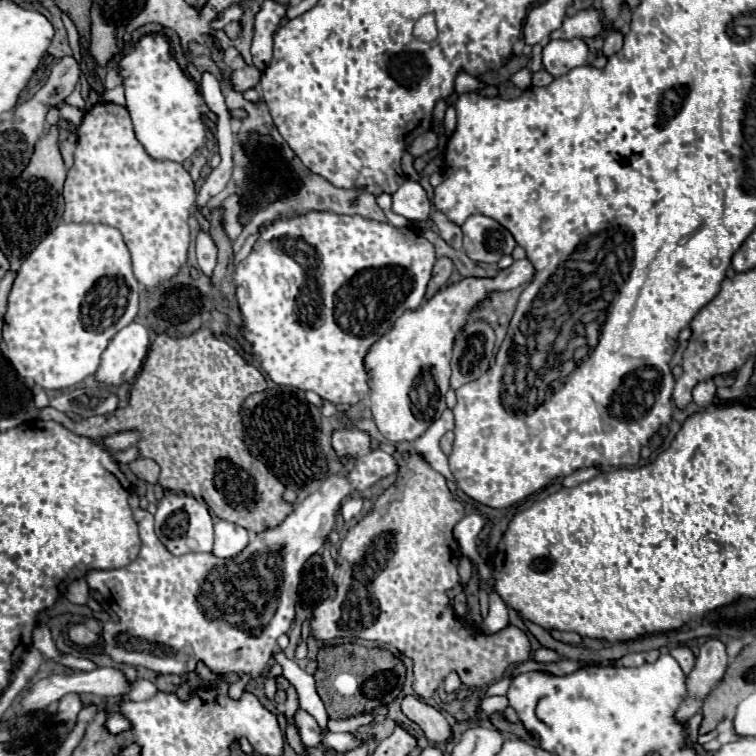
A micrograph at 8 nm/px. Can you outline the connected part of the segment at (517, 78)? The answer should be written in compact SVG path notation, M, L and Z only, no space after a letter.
M519 69L517 73L511 75L511 81L519 87L519 89L527 89L531 85L531 71L529 69Z

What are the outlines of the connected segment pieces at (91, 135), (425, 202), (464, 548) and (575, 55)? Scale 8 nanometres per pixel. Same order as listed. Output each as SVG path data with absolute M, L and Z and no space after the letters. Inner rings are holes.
M97 103L85 113L79 125L75 163L67 173L63 197L65 223L105 223L121 231L131 253L133 275L149 293L161 281L177 275L177 271L185 265L189 247L187 219L195 203L195 183L183 165L177 165L175 161L153 161L153 157L149 157L145 149L141 149L141 143L133 133L127 107L115 103Z
M403 181L401 187L391 195L391 211L403 215L409 221L425 221L431 211L431 201L425 189L415 181Z
M465 515L455 527L453 527L453 537L465 557L471 561L477 559L477 535L487 523L487 517L483 515Z
M551 39L543 47L543 67L553 77L565 75L569 69L585 65L589 59L589 49L583 39Z

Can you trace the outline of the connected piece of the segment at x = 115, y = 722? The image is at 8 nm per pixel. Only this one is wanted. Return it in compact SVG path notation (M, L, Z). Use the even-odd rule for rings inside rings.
M107 707L107 711L111 713L111 717L107 719L107 729L111 731L111 733L121 733L121 731L125 731L125 729L129 729L131 727L131 723L125 719L125 717L121 717L121 713L117 713L113 707Z

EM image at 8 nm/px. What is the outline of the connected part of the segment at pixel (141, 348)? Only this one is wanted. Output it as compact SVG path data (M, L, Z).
M131 323L121 329L101 355L95 379L103 385L119 387L129 383L141 371L143 359L149 349L149 329L141 323Z

